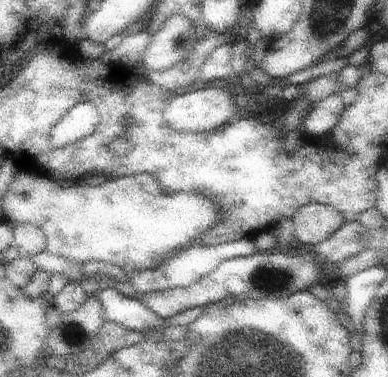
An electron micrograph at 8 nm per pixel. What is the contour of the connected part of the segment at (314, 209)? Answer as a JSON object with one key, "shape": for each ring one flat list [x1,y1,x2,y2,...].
{"shape":[[305,204,293,214,293,238,301,244,315,246,337,232,345,220,339,210,325,204]]}

